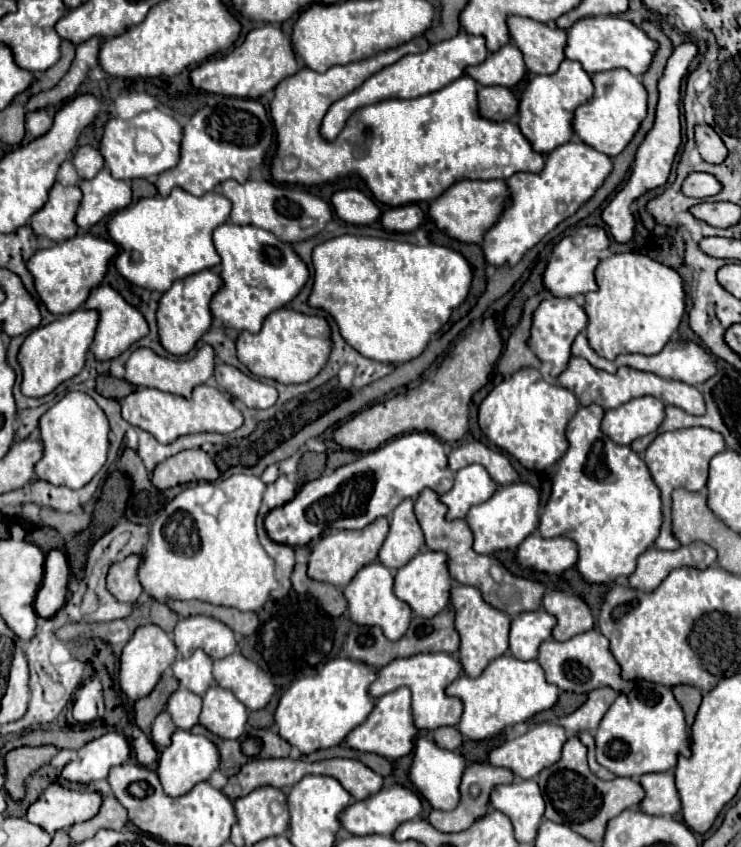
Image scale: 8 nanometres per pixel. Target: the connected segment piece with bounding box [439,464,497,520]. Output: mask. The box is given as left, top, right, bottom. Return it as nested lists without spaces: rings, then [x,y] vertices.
[[[471,464],[455,474],[453,488],[445,492],[439,500],[449,508],[447,520],[457,520],[465,518],[471,506],[489,500],[495,490],[497,484],[491,480],[489,472],[485,472],[481,464]]]

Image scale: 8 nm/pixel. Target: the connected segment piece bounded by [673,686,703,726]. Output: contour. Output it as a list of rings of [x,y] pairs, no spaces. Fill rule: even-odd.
[[[675,686],[673,688],[673,696],[675,696],[675,700],[681,704],[681,708],[685,712],[687,726],[691,726],[693,720],[695,720],[697,708],[701,704],[701,698],[703,698],[701,692],[697,688],[693,688],[693,686]]]

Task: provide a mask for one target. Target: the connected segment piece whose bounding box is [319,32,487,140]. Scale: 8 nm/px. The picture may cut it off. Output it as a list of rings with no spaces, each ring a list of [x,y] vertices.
[[[459,32],[457,36],[453,36],[449,40],[431,44],[423,54],[405,54],[395,64],[385,66],[377,74],[371,74],[351,94],[337,100],[325,114],[319,132],[325,140],[335,140],[355,110],[375,104],[375,102],[381,102],[381,100],[387,100],[387,98],[417,98],[417,96],[425,96],[429,92],[441,90],[445,84],[451,84],[453,80],[463,76],[463,70],[469,64],[481,64],[485,58],[487,58],[485,40],[481,40],[481,36],[471,36],[467,32]]]

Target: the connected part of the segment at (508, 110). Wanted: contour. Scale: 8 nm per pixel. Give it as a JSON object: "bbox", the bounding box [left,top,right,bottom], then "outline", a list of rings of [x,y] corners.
{"bbox":[479,86,517,122],"outline":[[[481,86],[479,90],[479,116],[493,122],[517,120],[517,98],[509,88]]]}

